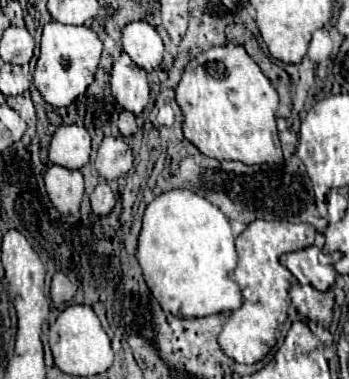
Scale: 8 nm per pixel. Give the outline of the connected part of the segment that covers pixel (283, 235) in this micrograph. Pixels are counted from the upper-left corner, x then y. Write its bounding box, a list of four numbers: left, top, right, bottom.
[218,221,316,363]

